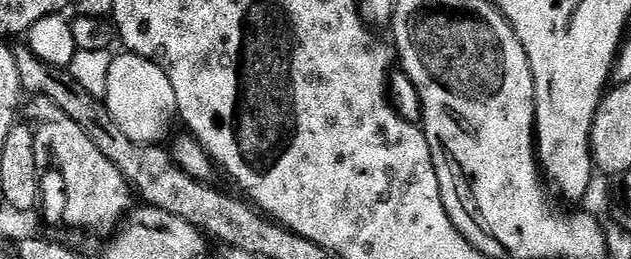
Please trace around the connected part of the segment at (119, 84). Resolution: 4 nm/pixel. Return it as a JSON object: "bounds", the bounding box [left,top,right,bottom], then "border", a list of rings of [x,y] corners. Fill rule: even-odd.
{"bounds":[103,51,178,144],"border":[[[122,51],[114,55],[111,71],[107,73],[107,90],[103,103],[111,118],[115,118],[119,130],[123,130],[123,134],[127,134],[131,142],[140,144],[161,144],[173,120],[175,124],[178,119],[171,78],[167,78],[167,74],[163,74],[163,70],[155,66],[155,62],[137,56],[134,52]]]}

